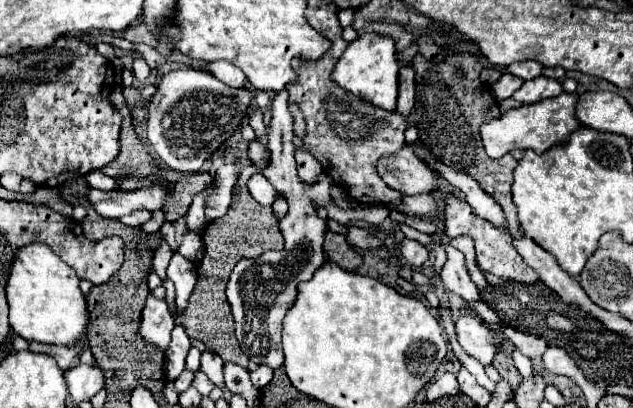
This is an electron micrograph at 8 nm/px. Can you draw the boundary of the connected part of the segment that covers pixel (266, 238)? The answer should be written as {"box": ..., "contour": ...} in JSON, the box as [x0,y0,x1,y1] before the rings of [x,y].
{"box":[174,187,284,367],"contour":[[[240,187],[240,197],[228,209],[228,213],[216,221],[210,221],[204,235],[204,259],[198,265],[198,281],[192,291],[188,309],[182,317],[174,315],[176,321],[182,321],[186,333],[192,339],[202,339],[206,349],[220,355],[222,361],[234,361],[236,365],[248,367],[248,357],[240,351],[236,335],[234,335],[234,319],[232,309],[226,299],[226,283],[230,271],[240,259],[256,259],[268,249],[280,249],[284,245],[282,233],[279,230],[278,219],[272,213],[272,207],[258,205],[246,191]]]}

